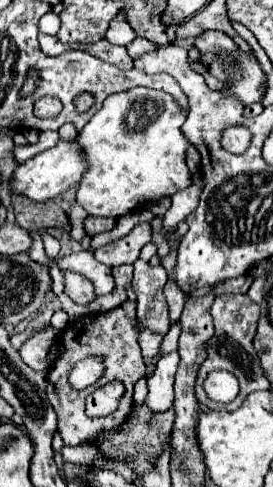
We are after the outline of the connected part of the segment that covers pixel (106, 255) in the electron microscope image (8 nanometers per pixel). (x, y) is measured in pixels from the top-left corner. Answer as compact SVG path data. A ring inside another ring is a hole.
M140 223L128 235L120 237L118 241L112 241L100 247L94 253L94 257L108 267L120 267L124 263L134 263L140 257L140 249L150 241L150 235L152 235L150 223Z

